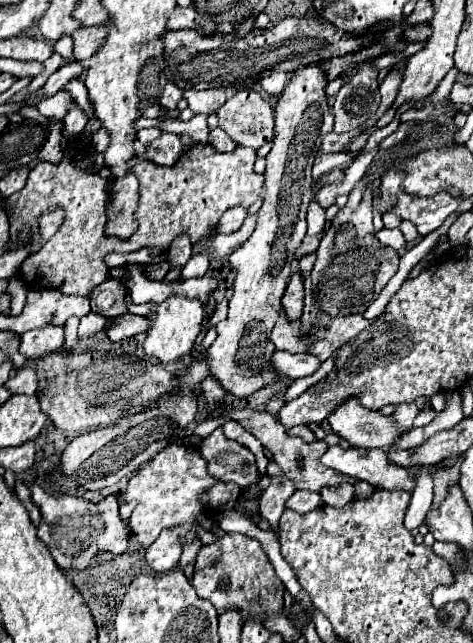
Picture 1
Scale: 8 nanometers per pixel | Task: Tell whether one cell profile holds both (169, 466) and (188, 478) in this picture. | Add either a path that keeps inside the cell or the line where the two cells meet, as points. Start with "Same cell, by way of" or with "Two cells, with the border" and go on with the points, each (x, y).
Same cell, by way of (180, 472)

